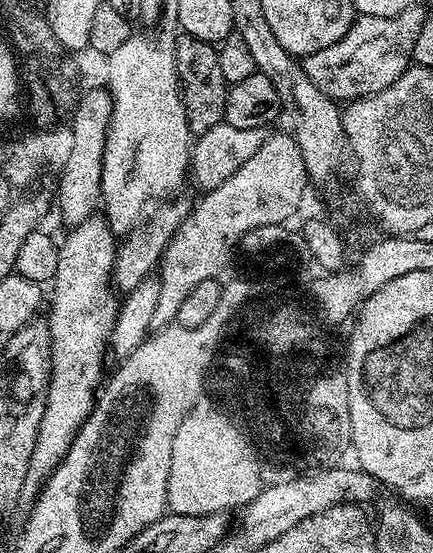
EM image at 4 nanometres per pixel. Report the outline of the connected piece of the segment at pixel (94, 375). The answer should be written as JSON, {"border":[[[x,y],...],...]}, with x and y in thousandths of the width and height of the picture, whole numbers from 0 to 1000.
{"border":[[[238,392],[189,400],[155,421],[148,439],[143,432],[136,441],[134,494],[115,508],[120,557],[106,564],[106,575],[120,611],[120,673],[106,711],[106,747],[97,747],[88,797],[79,797],[79,819],[69,819],[60,866],[51,870],[44,915],[55,920],[83,908],[99,873],[148,832],[222,732],[245,678],[240,640],[252,640],[268,586],[273,533],[263,524],[259,488],[268,479],[270,427]]]}

